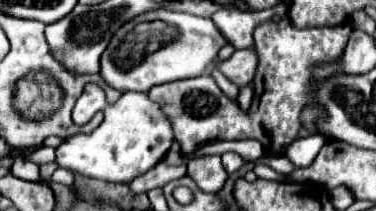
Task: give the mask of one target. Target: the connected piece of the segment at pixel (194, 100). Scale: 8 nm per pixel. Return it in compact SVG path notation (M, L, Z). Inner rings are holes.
M283 17L279 23L267 21L259 25L253 37L255 49L259 49L259 69L257 79L253 81L255 95L249 115L243 113L235 101L227 99L221 93L211 75L171 81L155 85L147 91L149 99L159 103L163 113L167 113L175 139L181 143L183 153L189 153L197 145L209 141L257 139L263 143L267 155L283 155L287 145L299 137L299 113L309 97L309 67L339 57L349 39L349 25L297 29L291 25L289 17Z

